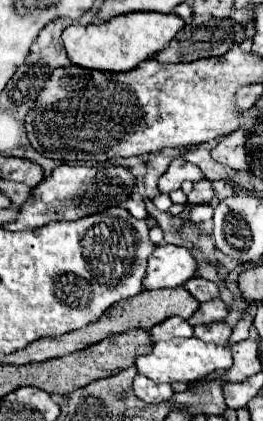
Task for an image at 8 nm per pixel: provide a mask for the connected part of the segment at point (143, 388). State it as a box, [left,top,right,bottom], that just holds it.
[132,375,174,403]

